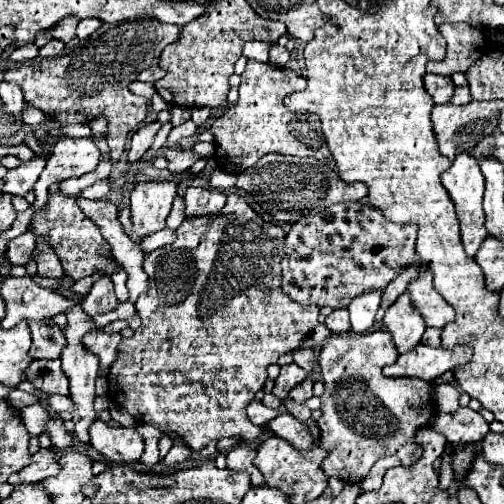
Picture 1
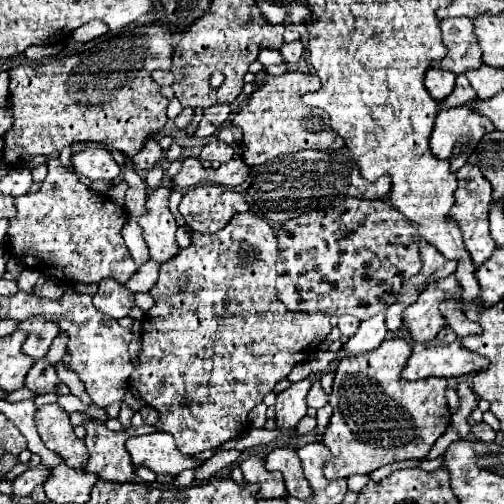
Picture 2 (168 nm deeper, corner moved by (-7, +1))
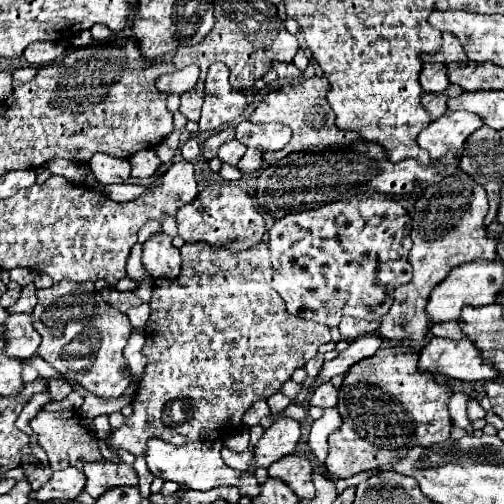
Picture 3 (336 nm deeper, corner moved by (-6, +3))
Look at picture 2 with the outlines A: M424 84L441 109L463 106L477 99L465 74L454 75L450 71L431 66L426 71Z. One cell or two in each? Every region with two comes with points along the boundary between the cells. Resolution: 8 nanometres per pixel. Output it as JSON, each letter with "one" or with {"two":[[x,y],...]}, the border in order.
{"A":{"two":[[457,75],[453,90],[439,103]]}}

